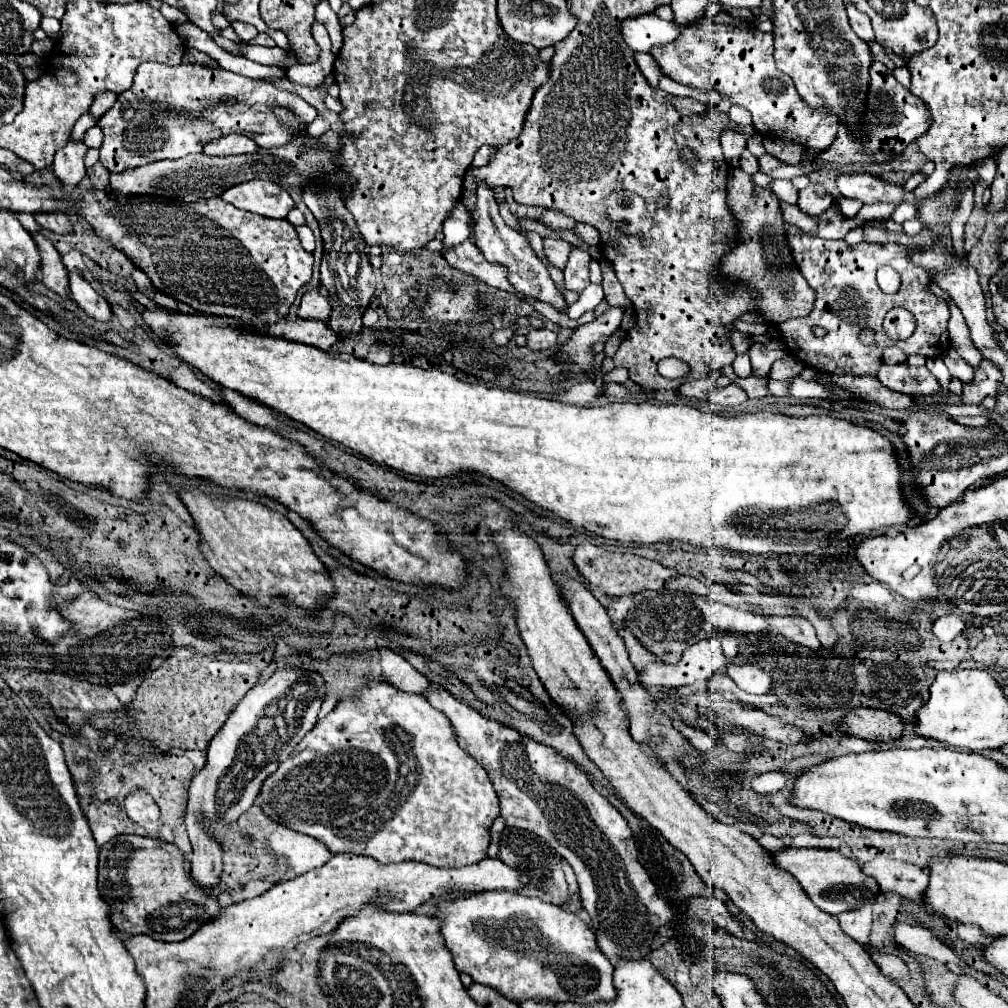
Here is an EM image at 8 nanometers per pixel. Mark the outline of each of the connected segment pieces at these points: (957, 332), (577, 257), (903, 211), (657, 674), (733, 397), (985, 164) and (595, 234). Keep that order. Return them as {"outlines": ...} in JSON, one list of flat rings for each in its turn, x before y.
{"outlines":[[[948,300,948,304,950,304,950,314,952,314,950,324,948,324,948,328,950,328,950,350,958,352,968,364,972,364,976,368,982,360,982,352,970,340,970,330,964,322,960,308,952,300]],[[572,248,570,260,564,268,564,284,568,290,574,290,580,294,590,284,588,264,590,264,590,256,580,248]],[[908,202,900,204,900,206,892,212,892,220,898,222,898,224,902,224,902,222,906,222,906,220,912,220,914,216,916,216,916,210,914,210,914,206,910,206]],[[706,638,692,644,678,664,652,662,638,672,640,686,688,686,694,682,706,682,714,672,724,670,728,664,720,642]],[[728,384,726,388,718,388,710,394,710,400,714,404,720,404,720,406,736,406,736,404,742,404,744,400,748,400,746,392,742,388,738,388,736,384]],[[987,159,978,165,976,170,982,180,991,184,996,175,997,164,992,159]],[[578,224,574,230,576,230,576,234,580,234,580,236,582,236,582,240,584,240,586,244,594,244,594,246,598,246,598,244,600,244,600,232,598,232,594,226]]]}

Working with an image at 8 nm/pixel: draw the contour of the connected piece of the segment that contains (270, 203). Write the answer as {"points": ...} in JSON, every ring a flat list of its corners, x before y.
{"points":[[248,180,236,184,222,194,222,200,268,218,286,218,288,210,294,206,290,194,270,180]]}

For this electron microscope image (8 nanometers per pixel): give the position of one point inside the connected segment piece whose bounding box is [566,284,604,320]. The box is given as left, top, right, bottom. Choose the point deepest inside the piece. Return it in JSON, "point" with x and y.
{"point":[590,298]}

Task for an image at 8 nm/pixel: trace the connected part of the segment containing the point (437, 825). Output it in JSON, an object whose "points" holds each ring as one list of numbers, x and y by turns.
{"points":[[366,680,360,688,352,690,350,696,346,700,340,700,338,706,328,712,322,720,318,720,318,724,302,738,302,742,296,746,296,750,292,752,292,756,288,756,288,760,284,760,276,772,272,772,260,788,260,794,256,798,258,806,264,810,264,814,268,818,272,818,278,824,284,824,296,832,302,832,306,836,316,838,318,842,326,844,326,848,334,854,340,852,350,852,350,854,364,854,364,856,372,856,378,862,402,862,402,860,418,860,418,862,426,862,432,866,444,866,444,868,452,868,452,866,468,866,474,862,480,862,486,858,486,848,490,844,490,826,494,822,494,818,500,814,500,802,498,802,498,794,486,774,486,770,470,756,466,754,454,734,452,734,452,726,448,722,448,718,438,712,436,708,432,708,432,704,428,702,428,698,424,694,410,694,404,692,400,688,396,688,394,684,386,682,386,680]]}

